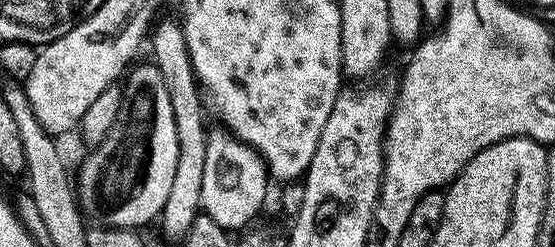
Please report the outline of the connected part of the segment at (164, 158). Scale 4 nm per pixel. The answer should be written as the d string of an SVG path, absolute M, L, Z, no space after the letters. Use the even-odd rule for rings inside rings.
M152 73L147 79L147 87L141 88L127 104L125 103L116 110L115 120L105 138L92 146L95 148L84 157L83 164L79 167L77 203L84 216L92 215L93 218L99 219L95 221L100 224L143 229L150 219L155 221L160 218L160 211L169 196L178 163L179 132L176 129L167 86L158 74Z

